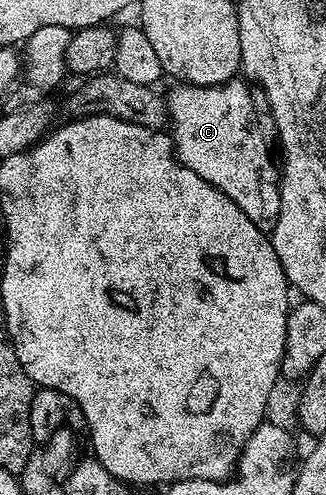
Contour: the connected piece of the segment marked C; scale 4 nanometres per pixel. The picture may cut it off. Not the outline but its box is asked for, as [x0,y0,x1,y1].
[166,79,280,227]

